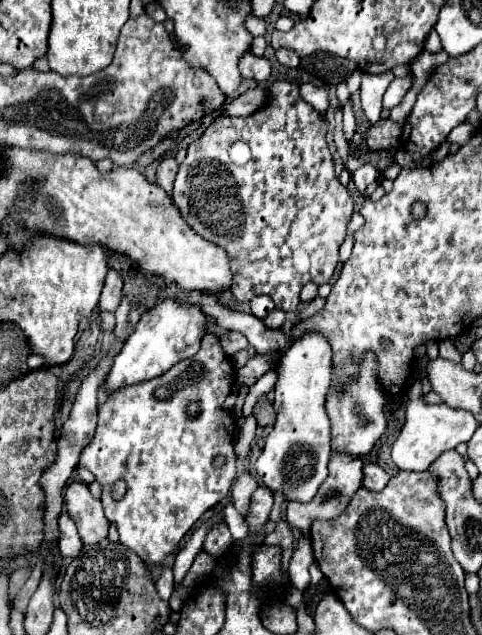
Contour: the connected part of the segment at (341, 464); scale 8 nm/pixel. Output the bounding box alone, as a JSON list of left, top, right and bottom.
[287,452,363,532]

